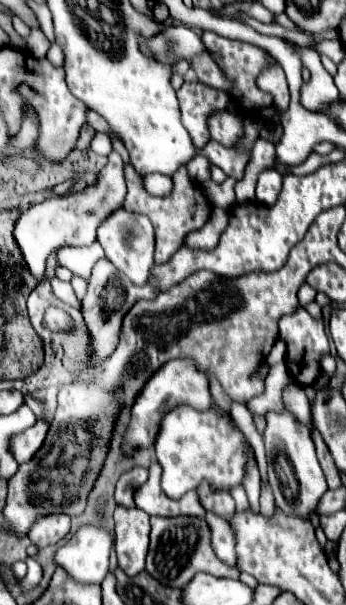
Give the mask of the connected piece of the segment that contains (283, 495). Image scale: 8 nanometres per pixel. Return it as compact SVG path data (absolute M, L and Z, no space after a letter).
M289 410L269 412L265 428L265 450L269 464L269 484L275 496L275 506L283 510L287 516L299 516L303 520L311 520L311 514L317 514L319 498L327 492L327 482L323 470L315 456L315 446L309 434L309 428L297 422Z

